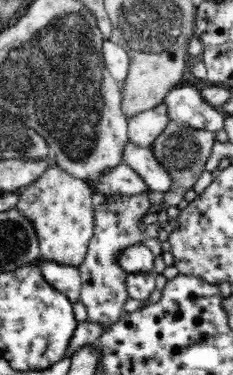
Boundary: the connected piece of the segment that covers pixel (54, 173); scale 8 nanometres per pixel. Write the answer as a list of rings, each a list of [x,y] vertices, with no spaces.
[[[54,163],[36,181],[20,188],[18,199],[16,209],[34,224],[40,255],[50,262],[80,266],[86,258],[95,227],[94,213],[97,201],[88,183],[66,173]]]

